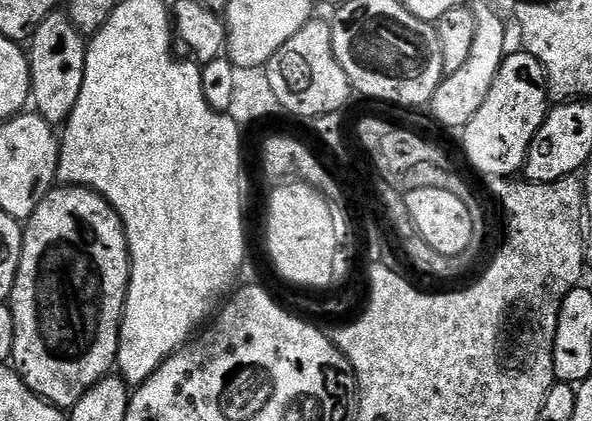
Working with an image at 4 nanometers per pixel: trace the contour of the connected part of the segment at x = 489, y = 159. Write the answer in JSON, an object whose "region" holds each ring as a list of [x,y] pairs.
{"region":[[[515,51],[515,55],[507,54],[500,73],[496,73],[496,81],[492,81],[492,89],[488,89],[488,97],[484,97],[484,105],[476,109],[476,117],[461,132],[467,161],[480,174],[494,179],[517,176],[514,174],[525,168],[526,154],[548,110],[545,69],[526,51]]]}

